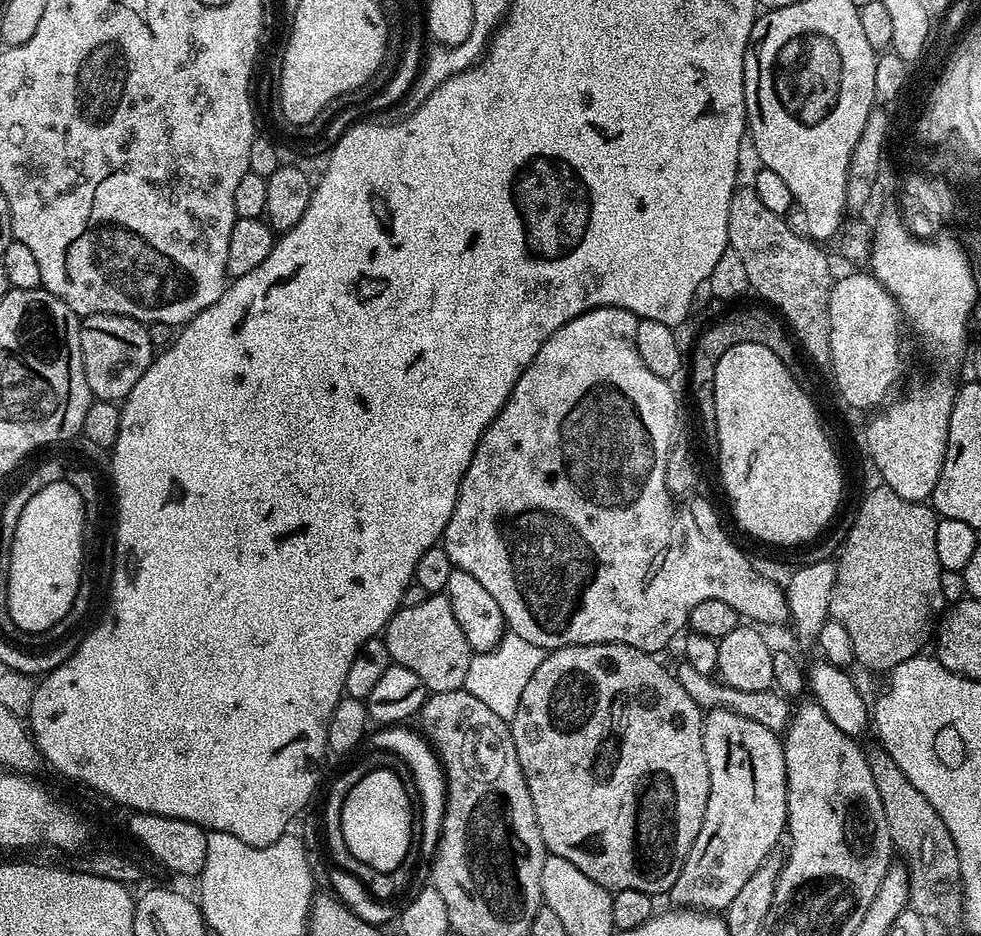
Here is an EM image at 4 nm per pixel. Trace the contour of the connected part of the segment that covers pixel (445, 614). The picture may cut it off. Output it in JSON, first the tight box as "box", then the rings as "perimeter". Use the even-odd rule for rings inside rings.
{"box":[382,594,474,693],"perimeter":[[[429,594],[418,606],[402,606],[390,618],[384,628],[382,638],[390,650],[390,658],[394,664],[406,666],[406,670],[414,670],[418,678],[422,678],[429,693],[449,692],[464,687],[466,670],[470,670],[470,662],[474,655],[471,646],[466,642],[466,634],[462,634],[462,626],[454,619],[454,610],[450,610],[447,595]]]}

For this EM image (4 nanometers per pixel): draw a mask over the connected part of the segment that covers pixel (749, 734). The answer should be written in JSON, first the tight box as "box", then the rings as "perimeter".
{"box":[666,708,788,910],"perimeter":[[[725,708],[704,712],[702,742],[706,766],[710,766],[710,798],[702,830],[698,830],[698,838],[694,838],[694,846],[690,846],[690,854],[666,896],[673,905],[689,910],[726,910],[785,835],[788,779],[784,745],[766,726]]]}

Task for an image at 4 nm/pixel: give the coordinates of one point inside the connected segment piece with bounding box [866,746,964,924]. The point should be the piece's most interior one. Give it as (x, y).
(917, 831)

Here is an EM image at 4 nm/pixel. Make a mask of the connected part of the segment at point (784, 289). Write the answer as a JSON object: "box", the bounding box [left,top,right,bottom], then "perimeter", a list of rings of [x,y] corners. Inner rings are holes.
{"box":[728,186,834,365],"perimeter":[[[751,186],[737,187],[736,193],[730,198],[730,218],[728,219],[728,247],[733,248],[742,258],[746,269],[749,289],[761,296],[765,305],[771,306],[782,317],[783,323],[790,329],[795,343],[808,351],[808,356],[818,363],[827,365],[830,354],[830,290],[834,283],[832,268],[828,265],[828,256],[819,243],[799,236],[788,225],[783,216],[766,210],[766,205],[758,198]]]}

